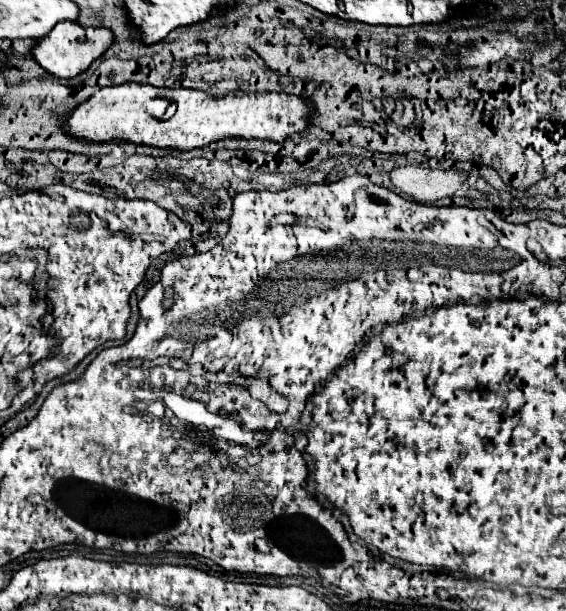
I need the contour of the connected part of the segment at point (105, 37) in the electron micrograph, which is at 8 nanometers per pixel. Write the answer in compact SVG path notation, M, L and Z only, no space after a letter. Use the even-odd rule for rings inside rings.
M60 21L60 25L54 25L50 33L40 37L36 45L30 49L34 61L42 65L46 71L50 71L56 77L76 77L80 71L86 71L94 59L98 59L112 43L112 31L110 29L84 29L76 21Z

